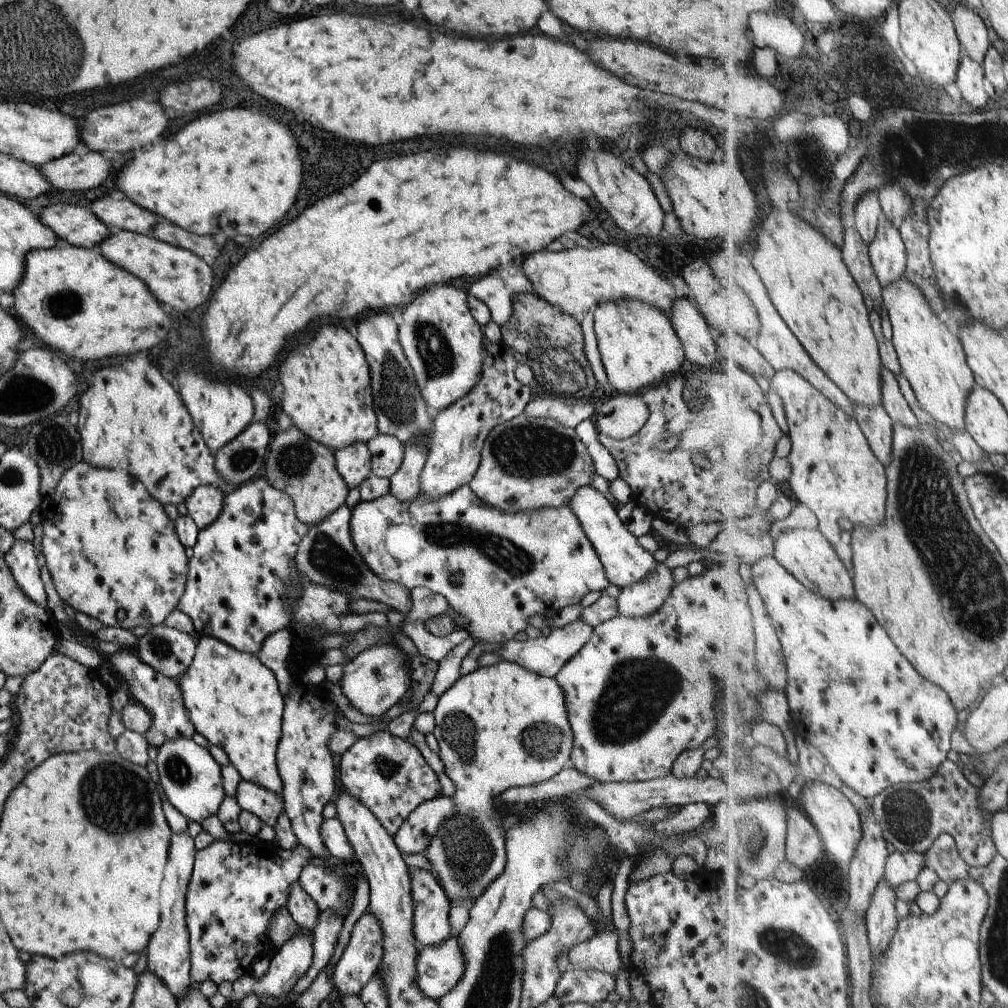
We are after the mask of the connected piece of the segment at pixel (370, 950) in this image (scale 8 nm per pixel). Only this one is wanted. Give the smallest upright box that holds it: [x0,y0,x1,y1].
[333,912,382,997]

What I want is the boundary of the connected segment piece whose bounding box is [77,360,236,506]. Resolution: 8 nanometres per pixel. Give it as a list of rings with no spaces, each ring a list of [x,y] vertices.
[[[125,360],[125,364],[95,370],[91,384],[79,396],[77,430],[81,436],[83,460],[90,467],[129,473],[140,480],[149,494],[162,506],[185,503],[191,491],[199,485],[215,485],[225,495],[236,487],[218,476],[214,469],[213,452],[207,448],[201,433],[194,428],[187,409],[179,400],[179,394],[147,360]]]

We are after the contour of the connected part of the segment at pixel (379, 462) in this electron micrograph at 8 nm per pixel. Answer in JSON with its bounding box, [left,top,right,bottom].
[366,435,402,478]

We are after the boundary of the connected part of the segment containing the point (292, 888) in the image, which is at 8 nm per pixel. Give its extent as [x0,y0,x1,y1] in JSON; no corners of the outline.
[284,881,319,932]

